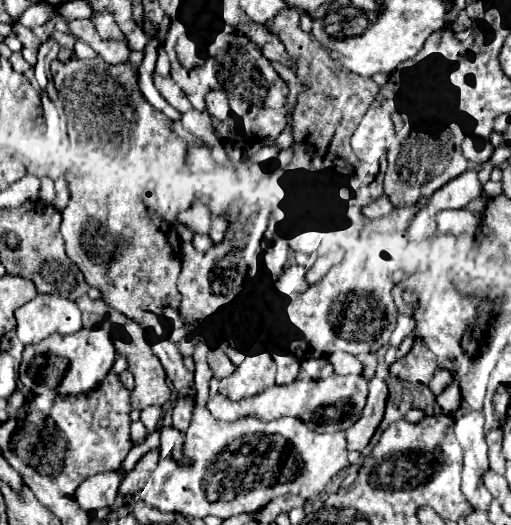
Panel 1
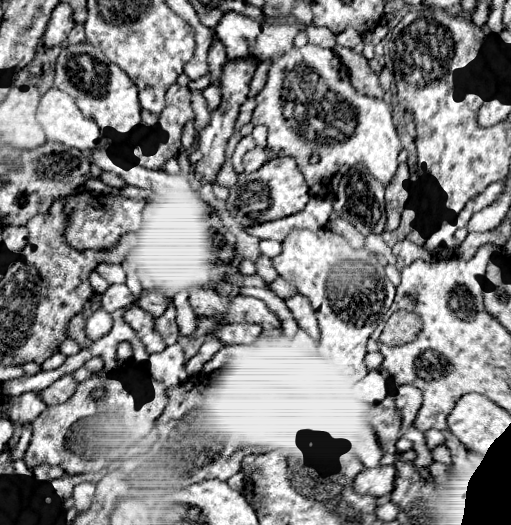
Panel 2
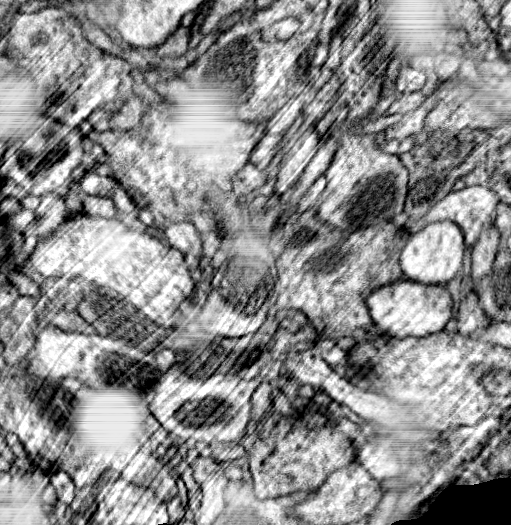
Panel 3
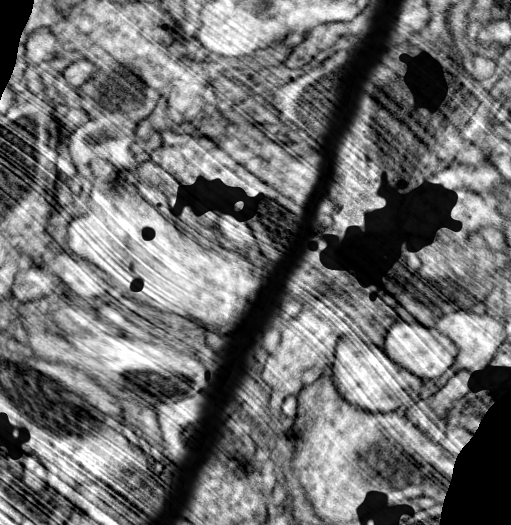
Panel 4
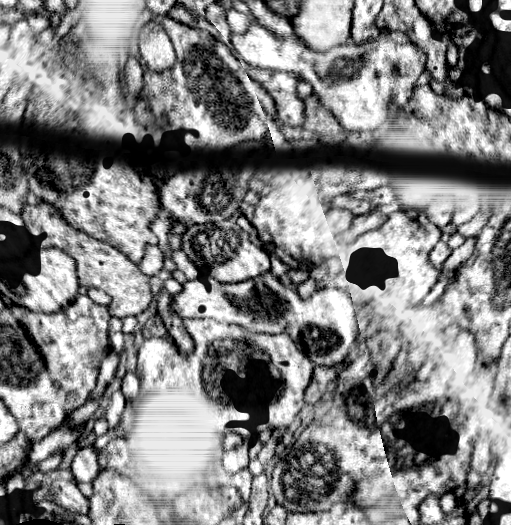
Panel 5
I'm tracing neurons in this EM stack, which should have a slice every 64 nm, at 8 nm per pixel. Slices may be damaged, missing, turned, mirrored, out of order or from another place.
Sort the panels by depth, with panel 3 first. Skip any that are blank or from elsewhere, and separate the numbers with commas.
3, 4, 5, 1, 2

